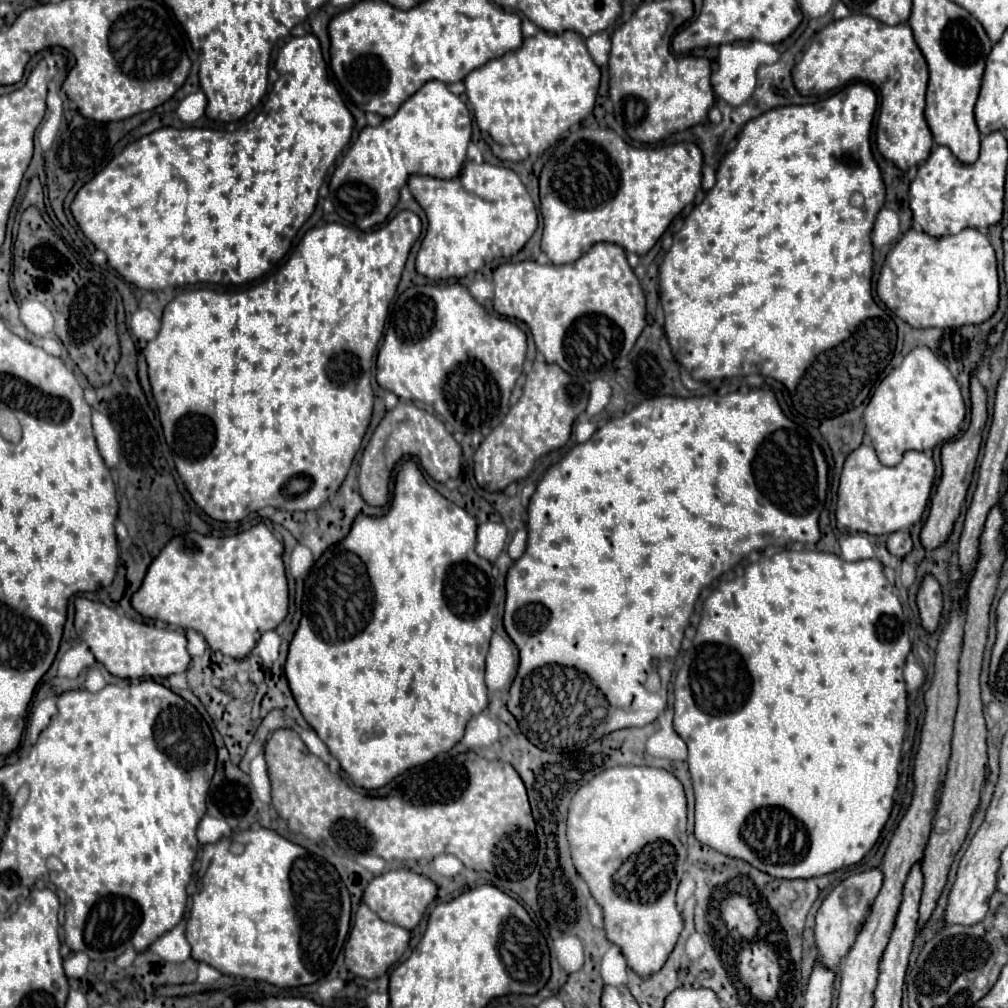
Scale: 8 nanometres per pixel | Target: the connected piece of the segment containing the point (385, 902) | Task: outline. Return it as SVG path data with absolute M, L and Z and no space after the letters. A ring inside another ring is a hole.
M390 870L390 872L374 876L370 880L370 884L364 890L362 902L368 904L382 920L402 926L406 930L414 930L418 926L422 914L426 912L428 904L436 898L436 894L438 894L438 888L430 878L416 874L412 870Z

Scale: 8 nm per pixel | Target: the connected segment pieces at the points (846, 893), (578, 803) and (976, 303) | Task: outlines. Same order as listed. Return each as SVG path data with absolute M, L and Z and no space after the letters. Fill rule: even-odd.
M870 868L866 872L858 872L854 876L848 876L846 880L842 880L822 902L818 914L816 914L816 946L820 952L820 960L828 966L834 968L840 964L840 960L848 954L850 946L854 944L870 908L872 902L876 898L876 894L882 888L882 880L884 874L880 868Z
M616 766L596 774L584 784L570 802L568 842L572 862L590 888L590 894L604 912L606 938L618 944L628 966L650 976L668 960L680 932L682 916L676 908L674 894L680 882L680 868L686 862L686 796L680 780L666 770L650 766Z
M910 228L886 256L876 294L914 328L952 328L988 320L998 306L998 284L994 248L984 232L966 228L952 236L932 238Z

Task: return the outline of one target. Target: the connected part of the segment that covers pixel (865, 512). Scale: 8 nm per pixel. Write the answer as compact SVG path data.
M858 446L848 454L838 486L836 526L840 532L866 532L866 534L890 534L906 530L922 518L926 510L930 490L934 484L936 466L930 454L910 450L896 466L884 466L872 446Z

